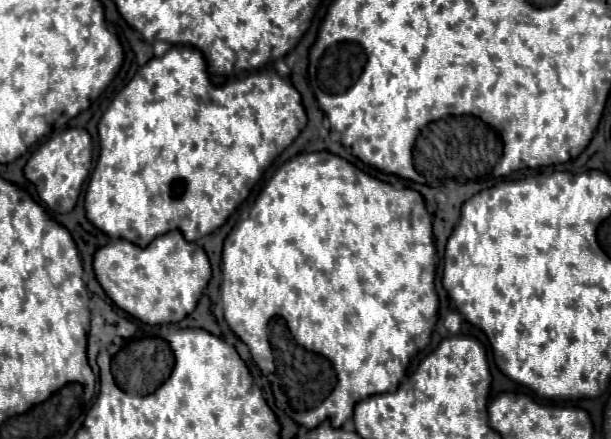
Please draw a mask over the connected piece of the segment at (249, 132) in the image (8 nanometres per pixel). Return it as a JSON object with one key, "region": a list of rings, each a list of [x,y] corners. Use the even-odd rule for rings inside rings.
{"region":[[[171,47],[163,57],[155,57],[151,59],[147,65],[143,65],[137,75],[125,85],[125,89],[113,99],[113,103],[109,105],[109,109],[103,113],[99,125],[97,125],[97,133],[99,133],[99,159],[97,165],[91,173],[91,179],[87,183],[87,191],[85,191],[85,213],[87,219],[103,233],[107,233],[111,239],[125,239],[131,241],[133,245],[139,247],[147,247],[153,237],[165,235],[169,231],[181,231],[183,237],[191,243],[195,243],[197,239],[209,235],[211,231],[219,229],[227,217],[235,211],[237,205],[241,205],[247,197],[249,191],[253,189],[253,185],[257,183],[257,179],[261,177],[261,173],[269,167],[269,163],[283,151],[287,149],[293,139],[299,135],[299,131],[307,125],[307,115],[305,109],[301,105],[301,95],[297,93],[297,89],[283,77],[279,77],[275,71],[257,71],[251,73],[247,77],[233,77],[227,81],[227,85],[215,87],[209,81],[207,75],[207,63],[203,59],[203,53],[193,49],[193,47]]]}

